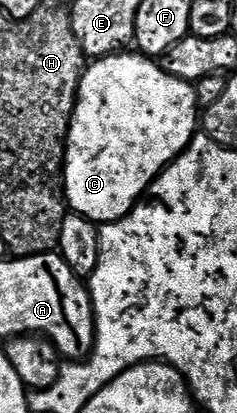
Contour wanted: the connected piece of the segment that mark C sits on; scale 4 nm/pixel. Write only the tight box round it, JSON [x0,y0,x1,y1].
[64,53,200,225]

